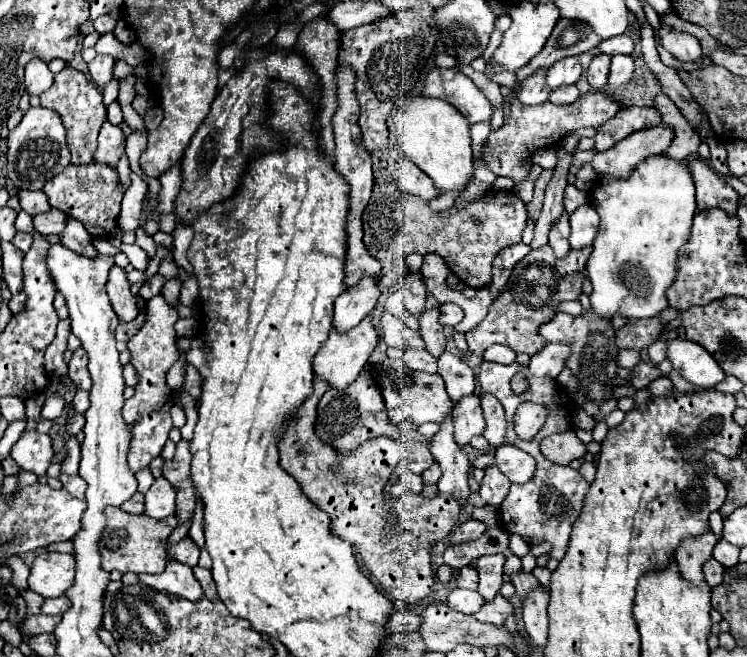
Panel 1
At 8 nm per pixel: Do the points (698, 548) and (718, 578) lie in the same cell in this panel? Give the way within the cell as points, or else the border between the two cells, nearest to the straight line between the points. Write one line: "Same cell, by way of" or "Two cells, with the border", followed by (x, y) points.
Two cells, with the border (707, 585), (706, 579), (704, 578), (703, 567), (704, 564), (708, 560), (710, 560), (710, 558), (713, 557)

